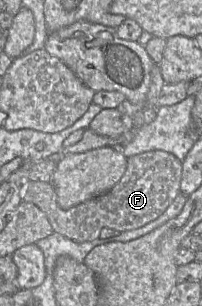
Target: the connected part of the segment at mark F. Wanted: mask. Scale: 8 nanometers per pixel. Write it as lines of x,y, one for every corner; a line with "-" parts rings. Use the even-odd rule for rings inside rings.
154,150
127,158
127,169
111,190
70,209
60,208
51,182
29,181
22,200
42,210
54,232
75,242
90,242
99,238
103,228
125,232
157,219
181,192
181,176
182,162
176,156
163,150

